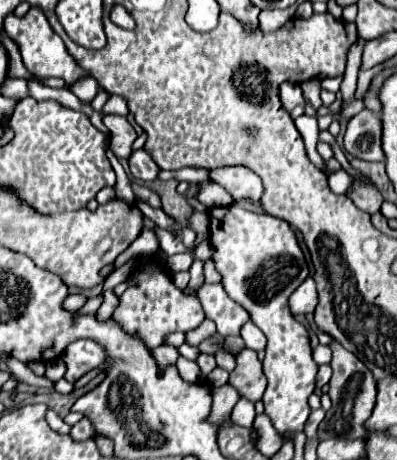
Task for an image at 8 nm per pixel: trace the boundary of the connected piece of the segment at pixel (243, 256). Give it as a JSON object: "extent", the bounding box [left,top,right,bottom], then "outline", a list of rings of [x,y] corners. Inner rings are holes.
{"extent":[210,205,318,441],"outline":[[[238,205],[210,209],[210,243],[214,247],[214,265],[222,273],[222,285],[228,297],[250,313],[252,323],[268,339],[264,357],[268,387],[262,401],[274,429],[288,441],[292,439],[290,435],[304,431],[310,417],[308,397],[314,391],[318,371],[312,359],[308,333],[302,333],[302,325],[288,309],[288,297],[310,273],[304,253],[296,241],[294,229],[284,219],[248,211]]]}

